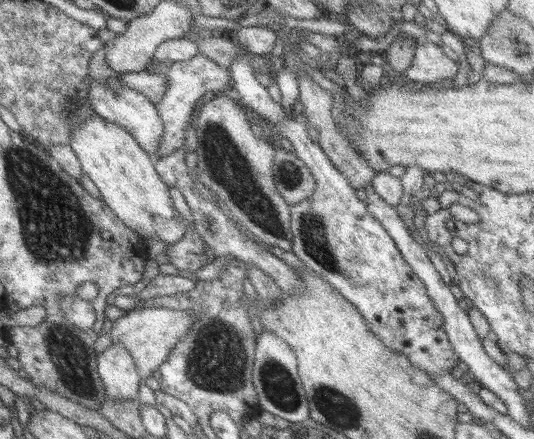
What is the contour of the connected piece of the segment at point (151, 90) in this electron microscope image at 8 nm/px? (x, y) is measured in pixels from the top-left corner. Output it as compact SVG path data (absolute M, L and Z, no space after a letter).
M146 70L121 74L115 77L120 84L129 86L142 93L151 103L156 104L166 90L166 77L163 70L147 72Z

